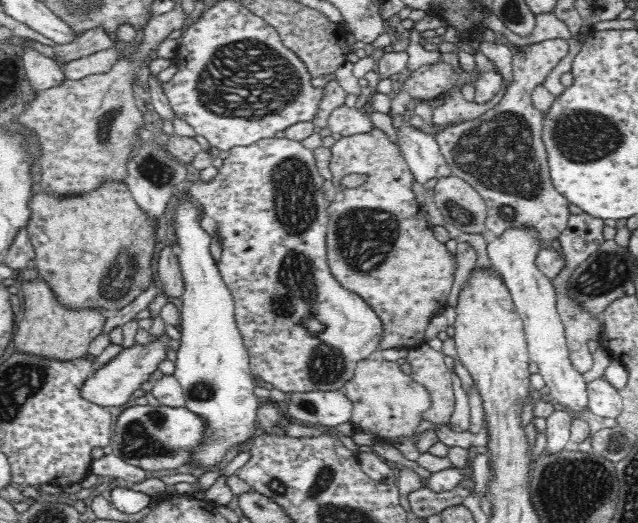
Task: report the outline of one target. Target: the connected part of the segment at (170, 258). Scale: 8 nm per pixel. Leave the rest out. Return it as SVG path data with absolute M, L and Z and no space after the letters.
M173 247L161 250L157 270L164 294L178 303L184 291L184 280Z

